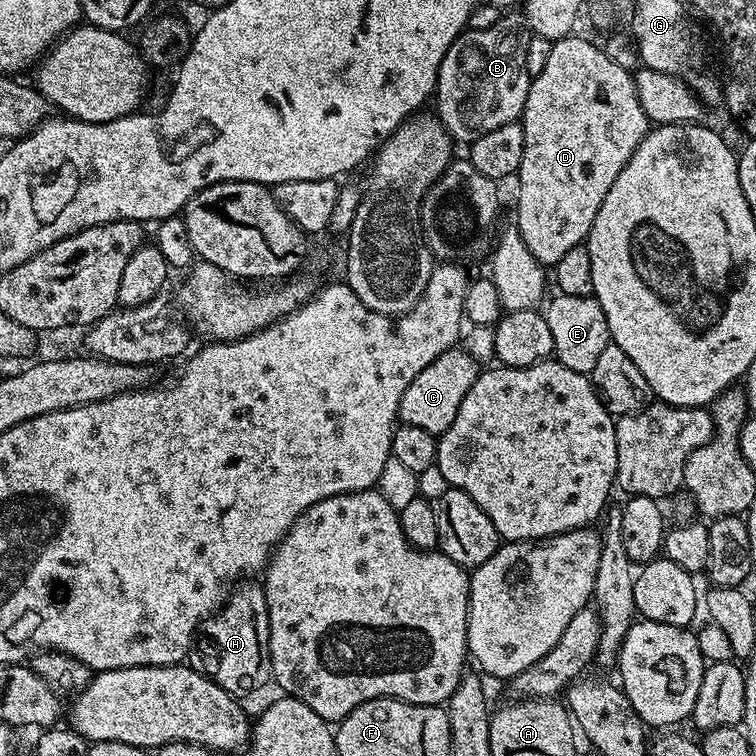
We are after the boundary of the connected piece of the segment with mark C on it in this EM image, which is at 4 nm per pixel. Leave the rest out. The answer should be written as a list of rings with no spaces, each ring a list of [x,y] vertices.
[[[457,346],[438,354],[438,358],[434,358],[434,362],[430,362],[430,366],[426,366],[426,370],[422,370],[410,386],[406,386],[406,394],[402,394],[400,403],[399,423],[419,426],[432,436],[439,437],[450,422],[458,418],[458,406],[462,406],[462,398],[466,398],[466,393],[470,391],[470,386],[474,386],[481,371],[481,365],[463,347]]]

